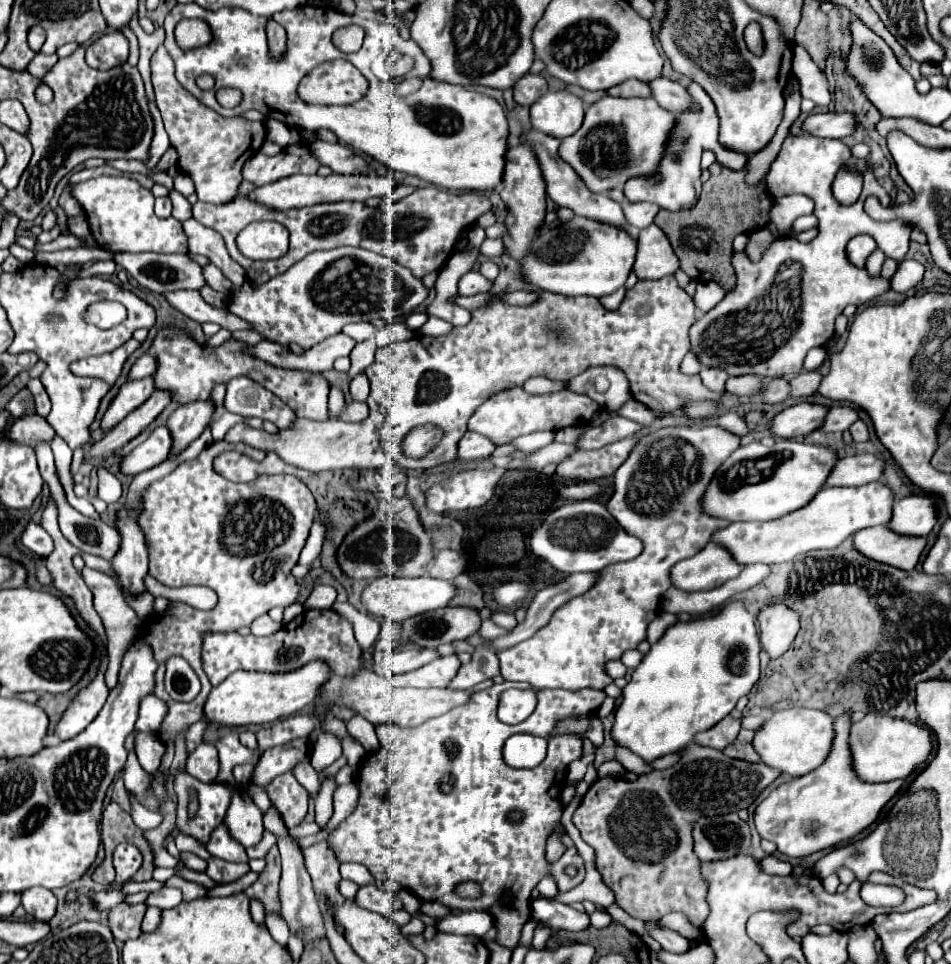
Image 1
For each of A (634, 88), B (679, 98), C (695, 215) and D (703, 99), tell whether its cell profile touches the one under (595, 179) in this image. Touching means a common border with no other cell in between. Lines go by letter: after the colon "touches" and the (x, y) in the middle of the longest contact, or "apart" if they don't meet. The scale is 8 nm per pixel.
A: touches (626, 97)
B: touches (661, 106)
C: apart
D: touches (665, 142)

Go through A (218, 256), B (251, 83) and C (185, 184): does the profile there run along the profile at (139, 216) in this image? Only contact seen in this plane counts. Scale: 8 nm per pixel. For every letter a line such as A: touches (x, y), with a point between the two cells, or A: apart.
A: touches (186, 235)
B: apart
C: apart

